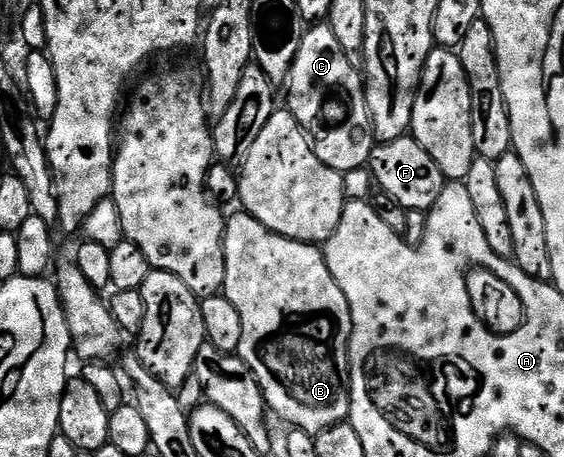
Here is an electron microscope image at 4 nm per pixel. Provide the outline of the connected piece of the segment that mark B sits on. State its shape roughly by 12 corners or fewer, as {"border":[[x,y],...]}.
{"border":[[225,225],[223,294],[265,406],[349,417],[347,297],[324,250]]}

